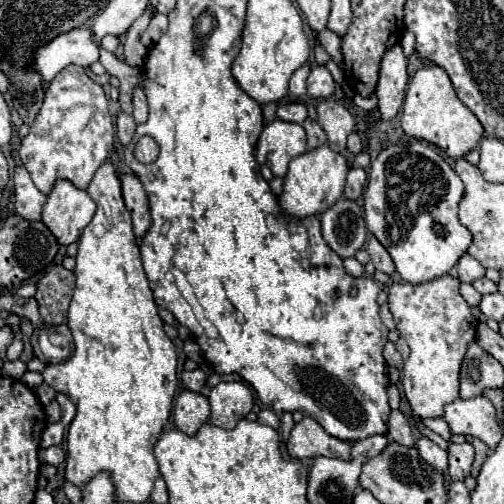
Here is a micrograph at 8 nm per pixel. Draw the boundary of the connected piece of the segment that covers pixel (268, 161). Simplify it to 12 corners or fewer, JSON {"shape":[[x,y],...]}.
{"shape":[[273,120],[259,136],[255,158],[283,178],[307,150],[301,124]]}

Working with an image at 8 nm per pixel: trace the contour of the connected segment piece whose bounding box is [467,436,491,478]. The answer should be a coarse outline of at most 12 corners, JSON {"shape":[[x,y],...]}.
{"shape":[[467,436],[475,446],[475,462],[471,476],[479,474],[485,458],[491,454],[491,448],[481,440]]}

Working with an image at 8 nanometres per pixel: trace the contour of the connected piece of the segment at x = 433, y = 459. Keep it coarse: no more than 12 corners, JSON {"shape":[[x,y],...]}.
{"shape":[[429,438],[417,440],[417,450],[433,468],[447,470],[447,452]]}

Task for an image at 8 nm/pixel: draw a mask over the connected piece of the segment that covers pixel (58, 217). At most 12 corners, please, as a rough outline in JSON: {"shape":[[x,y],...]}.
{"shape":[[55,180],[43,222],[59,244],[77,242],[93,214],[87,190]]}

